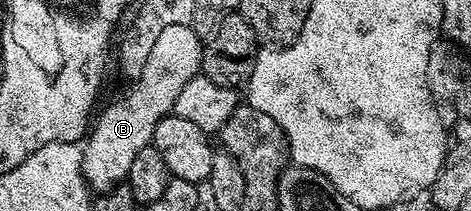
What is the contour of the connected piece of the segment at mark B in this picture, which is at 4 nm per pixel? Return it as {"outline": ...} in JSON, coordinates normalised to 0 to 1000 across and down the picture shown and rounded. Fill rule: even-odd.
{"outline":[[[401,114],[350,128],[338,156],[278,441],[240,483],[214,545],[210,536],[183,654],[174,701],[176,810],[183,877],[195,910],[210,924],[231,910],[272,844],[280,758],[304,697],[323,682],[329,602],[365,531],[389,412],[425,351],[431,232],[431,199]]]}

